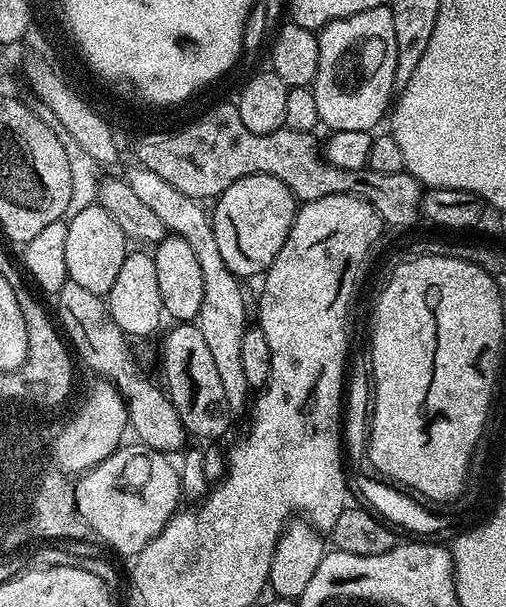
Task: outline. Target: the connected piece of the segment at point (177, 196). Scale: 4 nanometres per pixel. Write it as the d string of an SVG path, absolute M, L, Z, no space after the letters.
M132 163L124 180L138 199L154 215L161 219L167 232L186 240L193 254L197 256L198 267L202 272L202 306L196 324L202 335L205 336L206 347L213 356L214 367L221 376L222 391L225 392L227 407L231 414L236 415L247 408L250 399L250 387L246 383L242 364L242 335L248 326L246 319L246 301L240 287L241 282L222 260L219 254L218 243L215 242L211 216L201 202L182 194L176 187L172 187L166 179L150 171L144 165Z

